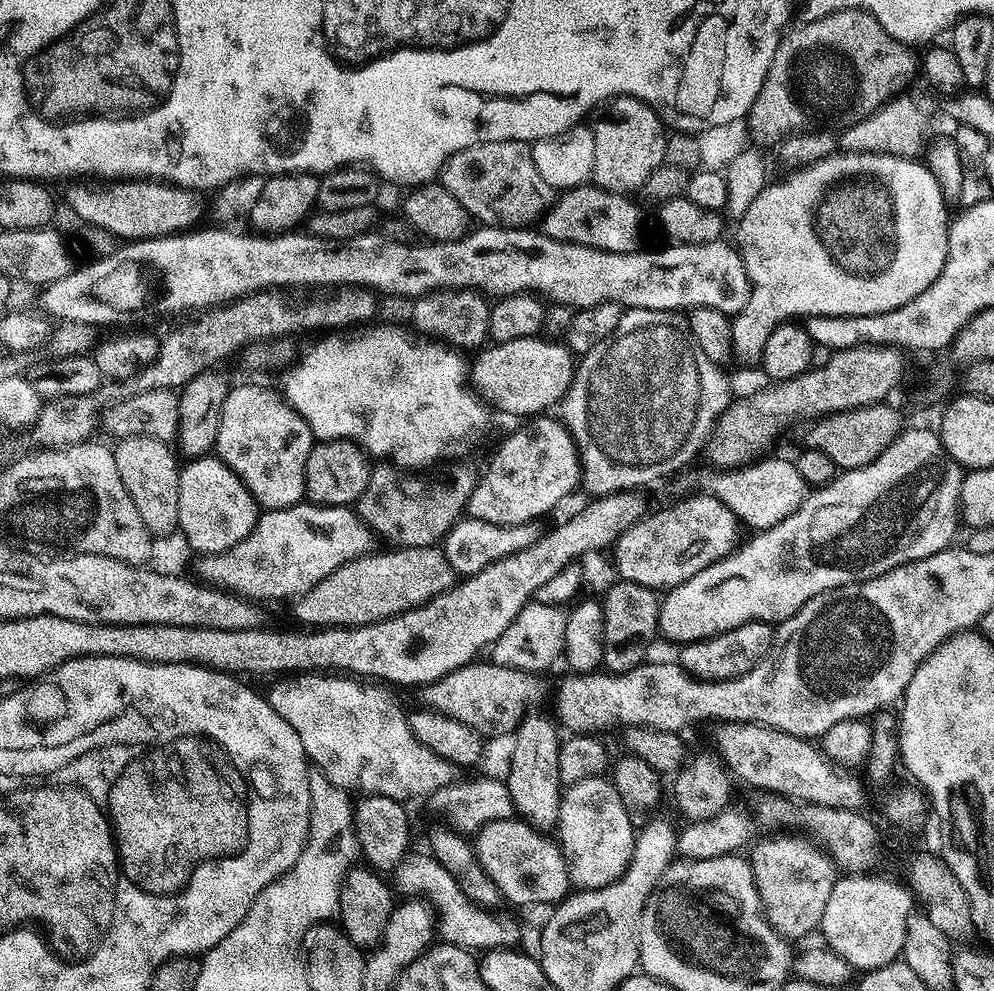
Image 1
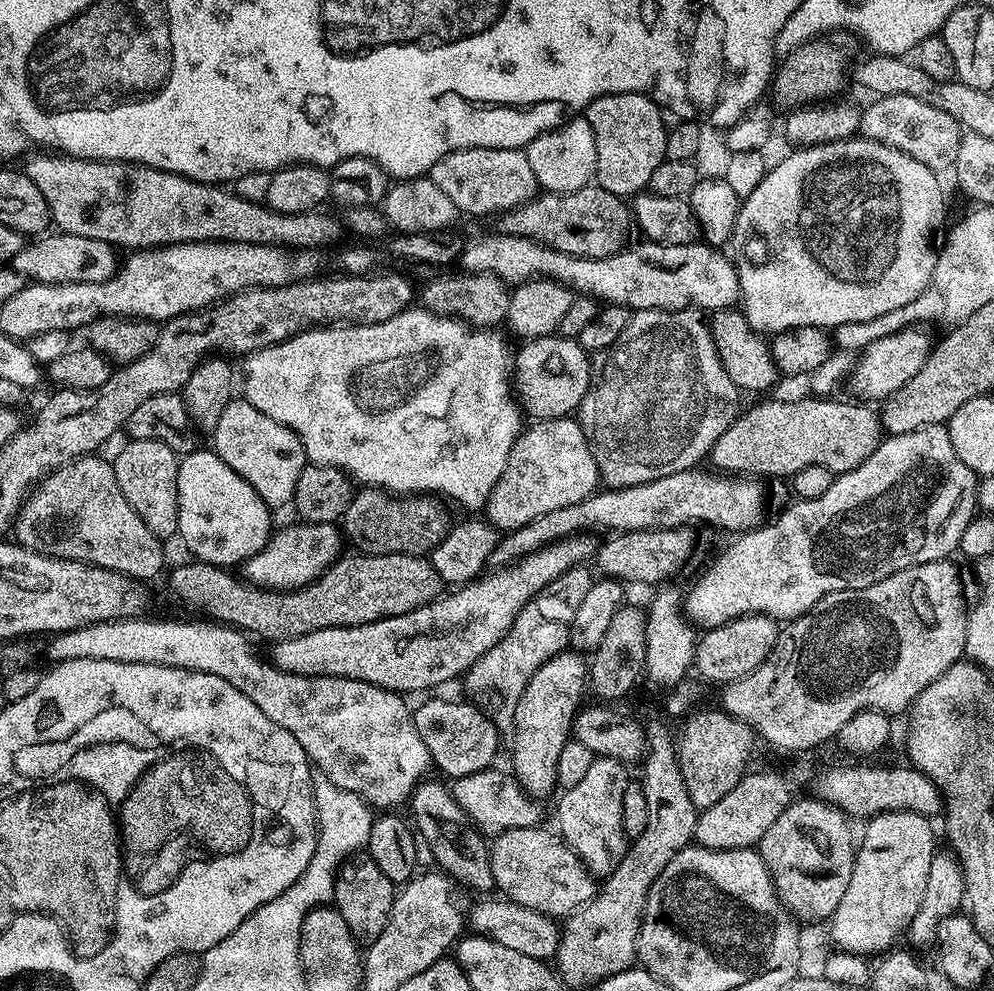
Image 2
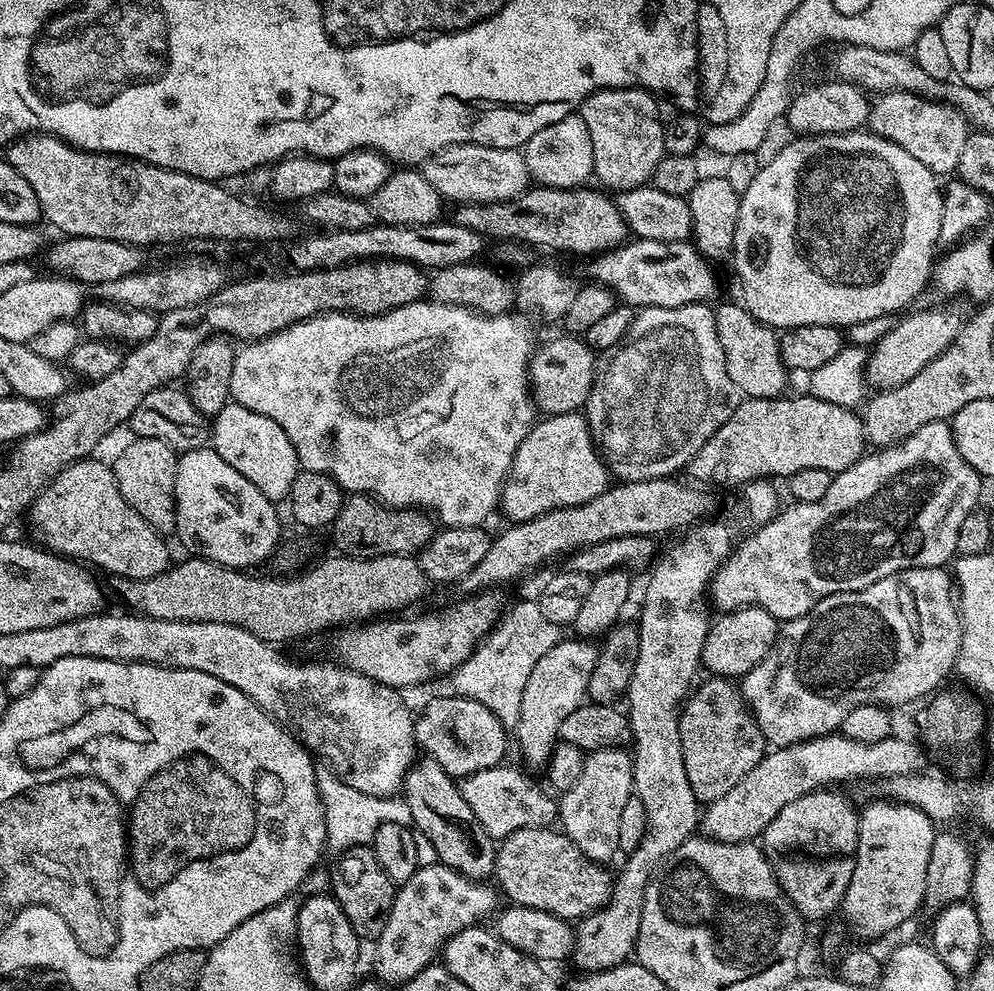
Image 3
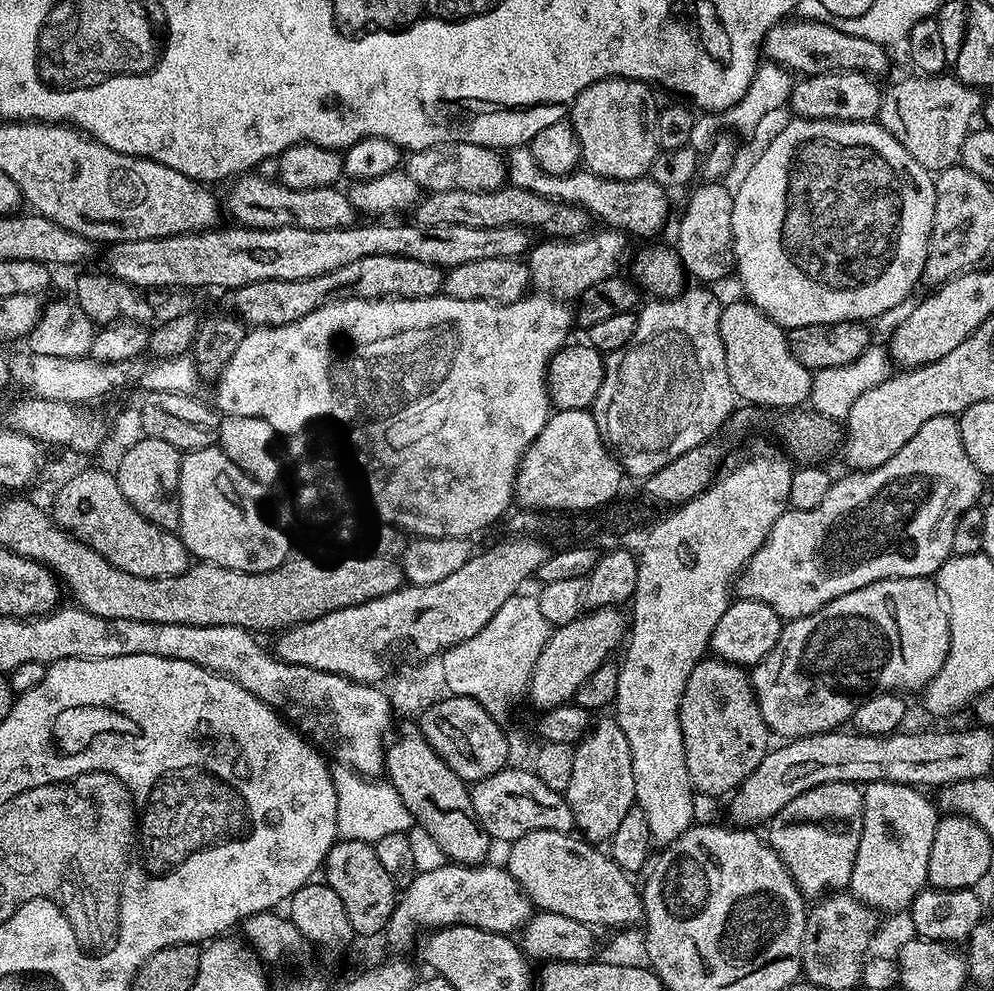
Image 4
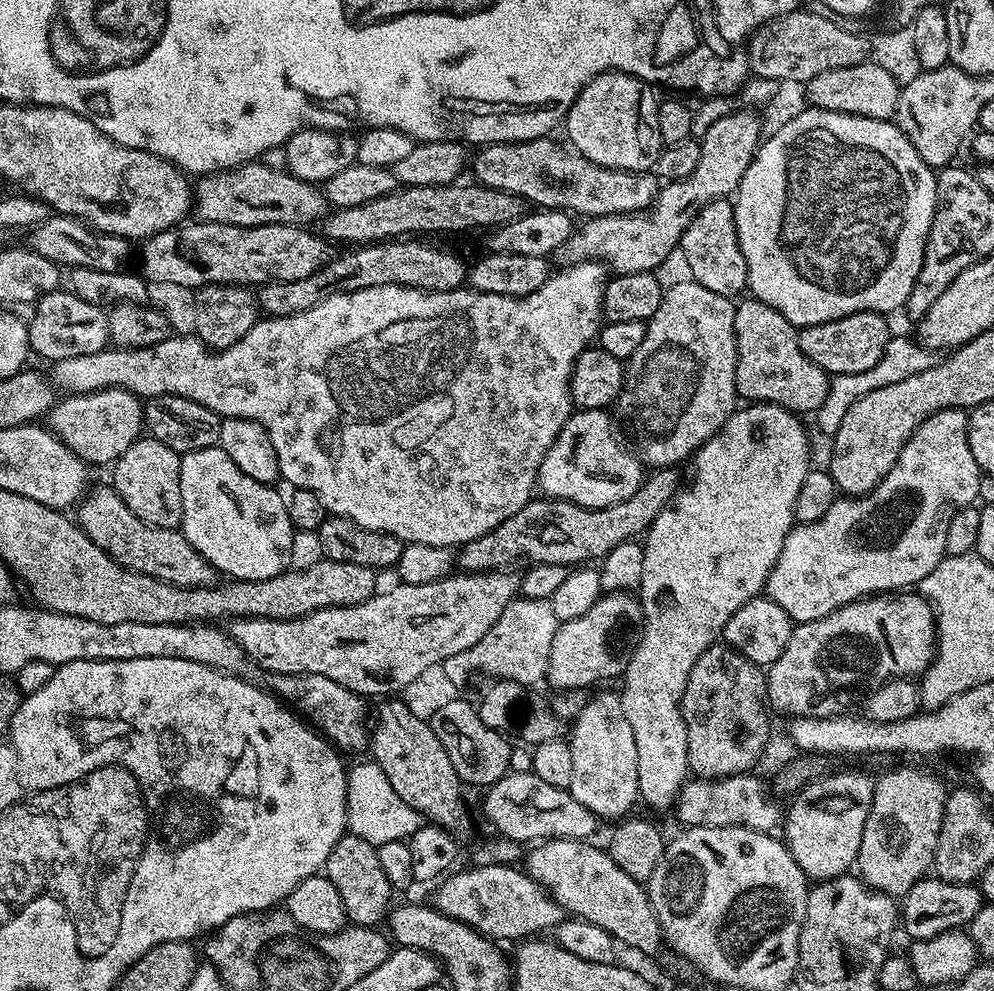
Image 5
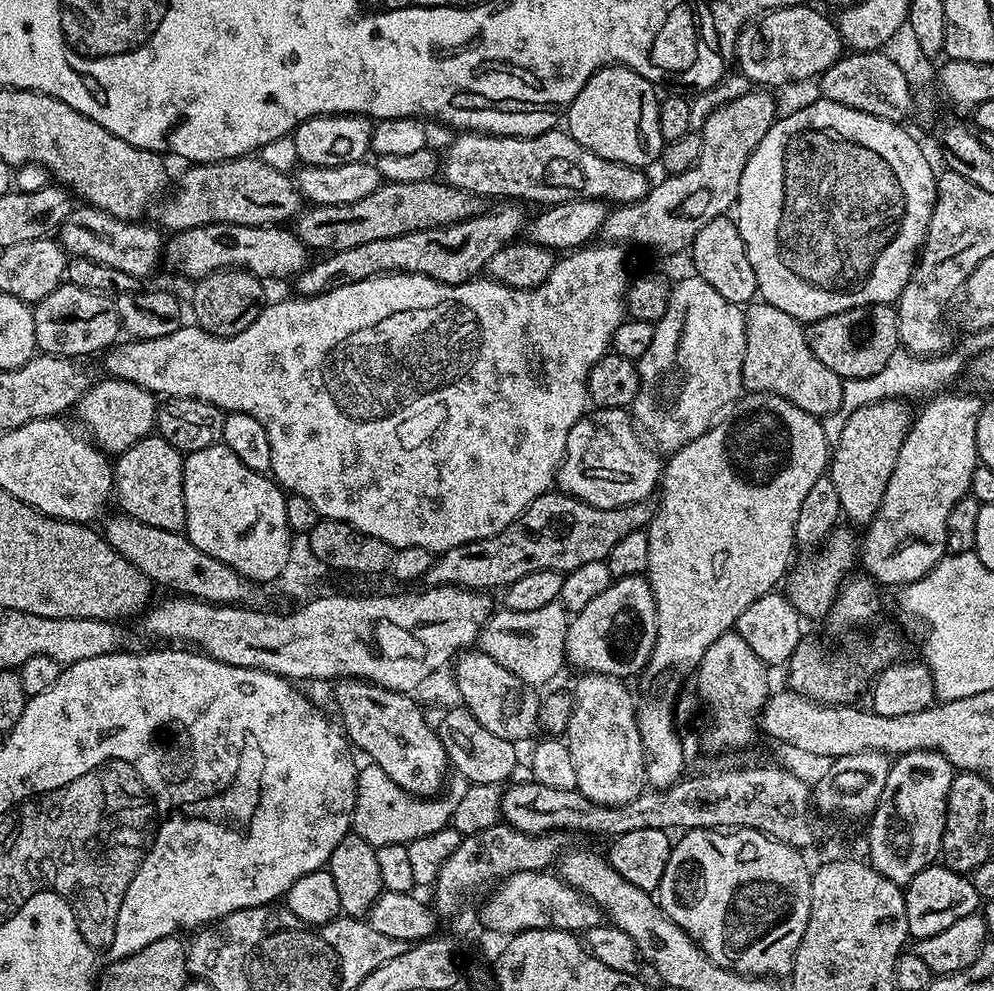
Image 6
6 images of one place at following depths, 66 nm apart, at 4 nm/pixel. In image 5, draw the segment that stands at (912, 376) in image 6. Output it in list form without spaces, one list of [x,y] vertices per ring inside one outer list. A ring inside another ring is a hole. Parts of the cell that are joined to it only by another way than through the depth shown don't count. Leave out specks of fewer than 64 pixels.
[[[893,335],[889,339],[882,358],[878,358],[877,365],[870,366],[870,370],[862,370],[862,374],[842,374],[831,377],[826,402],[822,402],[822,406],[814,414],[814,420],[816,420],[817,426],[825,432],[825,437],[831,438],[836,435],[842,418],[846,418],[846,410],[850,410],[850,406],[854,406],[854,402],[858,402],[858,398],[870,394],[870,390],[878,390],[880,386],[890,386],[894,382],[902,382],[904,378],[922,374],[927,368],[935,367],[938,360],[937,357],[932,357],[935,356],[933,349],[924,347],[915,339],[912,340],[907,340],[904,336]]]

